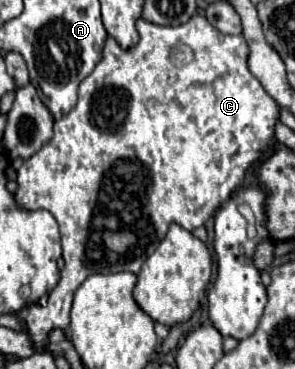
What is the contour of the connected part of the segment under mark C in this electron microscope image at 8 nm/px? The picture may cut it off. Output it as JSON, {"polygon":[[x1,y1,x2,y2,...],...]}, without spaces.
{"polygon":[[193,16,179,26,157,26,139,18,137,32,139,42,127,50,107,36,99,64,79,86,77,106,55,122,51,142,17,170,17,204,25,210,51,212,63,240,65,268,47,306,29,304,19,312,39,352,43,352,49,330,67,330,73,294,89,274,137,274,173,220,189,232,203,226,243,182,249,168,263,160,275,140,279,106,249,72,249,46,243,36,221,34,203,16]]}

